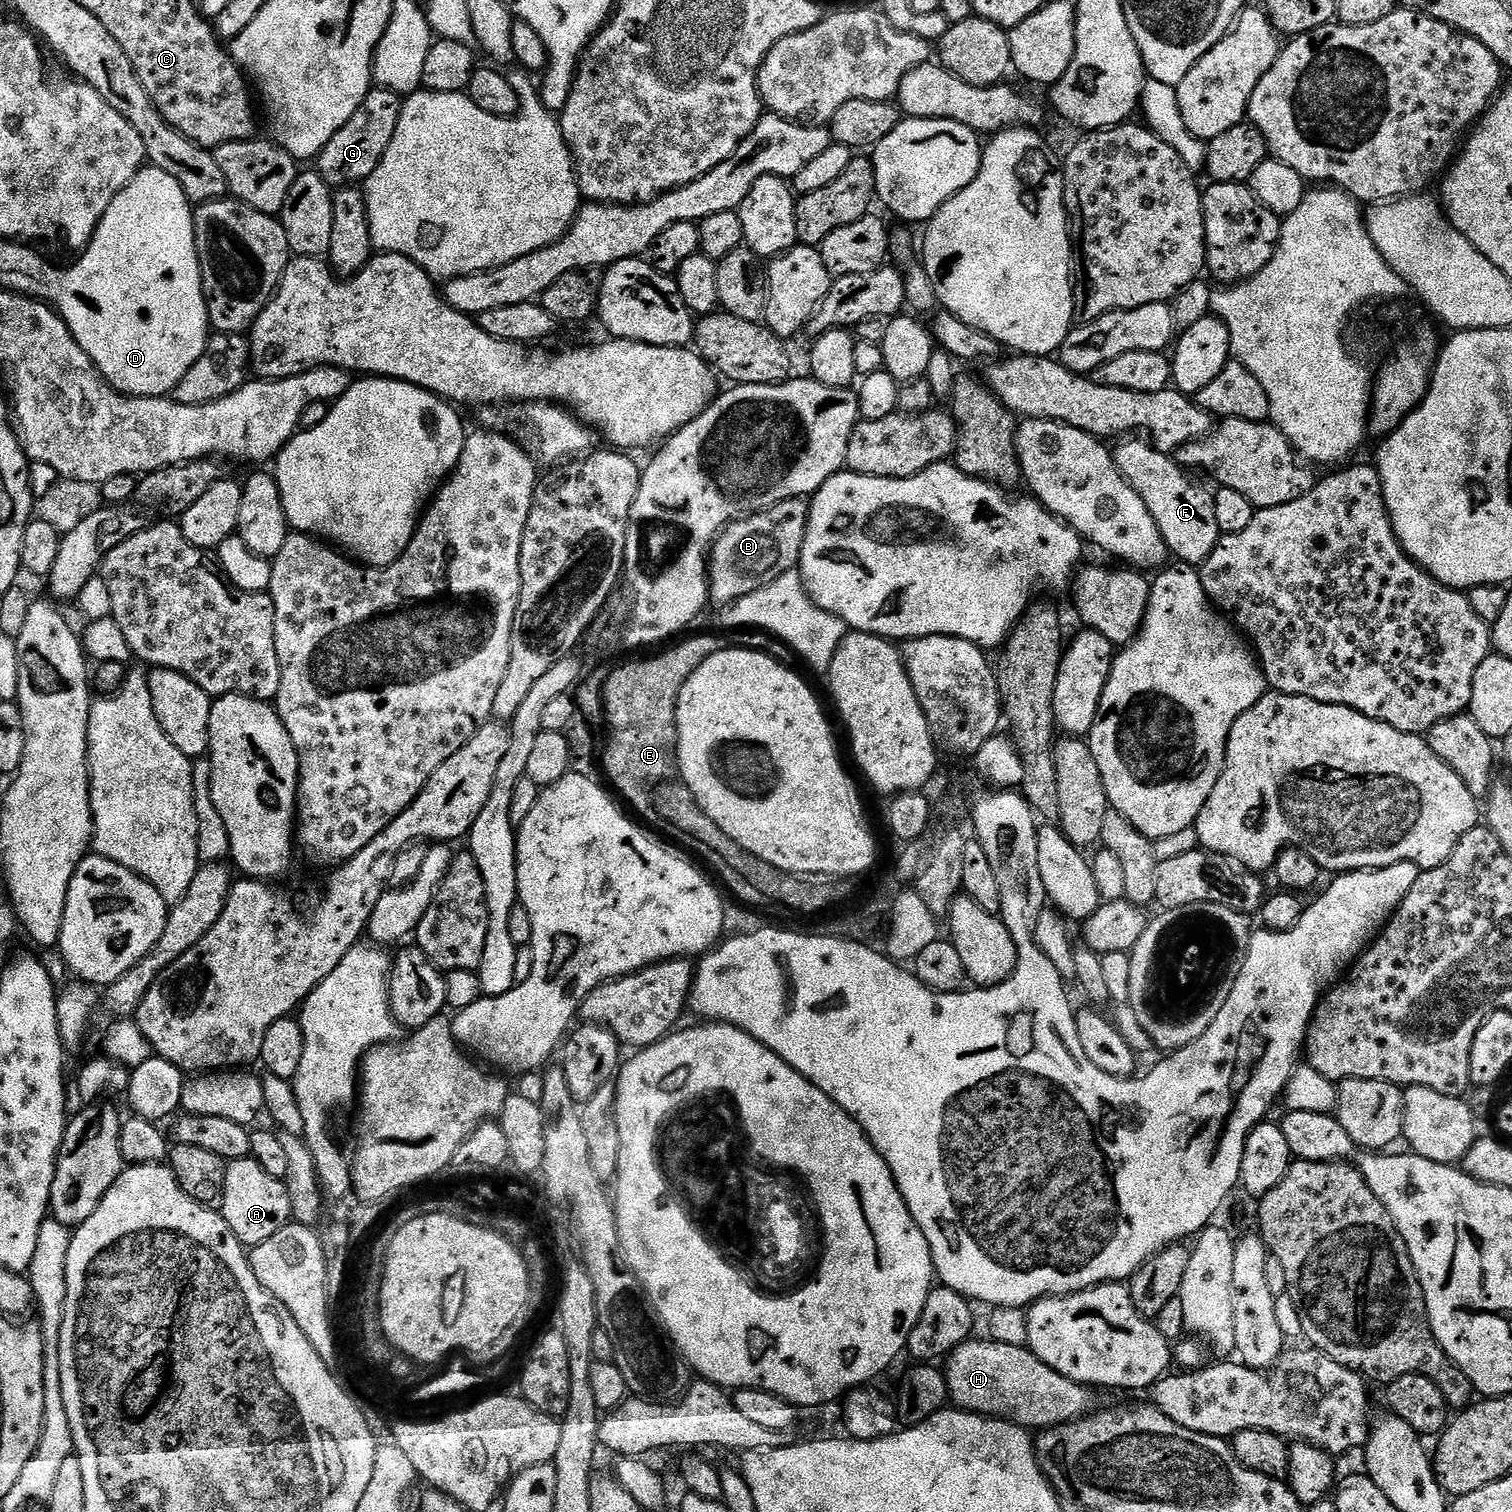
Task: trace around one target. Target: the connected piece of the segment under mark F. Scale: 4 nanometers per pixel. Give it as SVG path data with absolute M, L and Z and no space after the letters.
M1124 438L1114 448L1116 468L1130 482L1130 486L1146 502L1150 518L1158 522L1158 530L1166 542L1169 553L1181 565L1199 566L1210 558L1214 546L1222 535L1218 518L1214 518L1214 495L1191 480L1189 473L1176 463L1169 453L1159 452L1144 438Z

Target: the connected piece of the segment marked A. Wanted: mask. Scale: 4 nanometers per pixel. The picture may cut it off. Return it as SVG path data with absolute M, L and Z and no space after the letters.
M254 1159L227 1161L226 1198L222 1198L219 1213L224 1221L234 1230L238 1242L249 1249L258 1247L262 1242L274 1238L282 1226L292 1220L292 1203L288 1185L284 1180L272 1178L258 1166Z

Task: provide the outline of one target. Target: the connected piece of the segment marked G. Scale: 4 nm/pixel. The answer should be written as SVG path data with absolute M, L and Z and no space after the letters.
M379 86L373 87L362 106L358 106L358 110L350 118L350 122L346 122L346 126L342 126L342 130L338 130L334 138L326 142L320 155L315 157L315 171L319 172L329 188L335 190L360 186L370 178L370 174L374 174L378 162L382 162L386 154L386 146L390 146L394 138L401 107L401 93Z

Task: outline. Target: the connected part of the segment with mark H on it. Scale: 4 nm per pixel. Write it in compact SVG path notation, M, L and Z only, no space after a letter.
M973 1338L955 1348L946 1358L947 1364L951 1403L976 1416L995 1416L1020 1428L1043 1430L1087 1416L1093 1407L1093 1393L1085 1385L1058 1374L1058 1370L1050 1370L1027 1346Z

